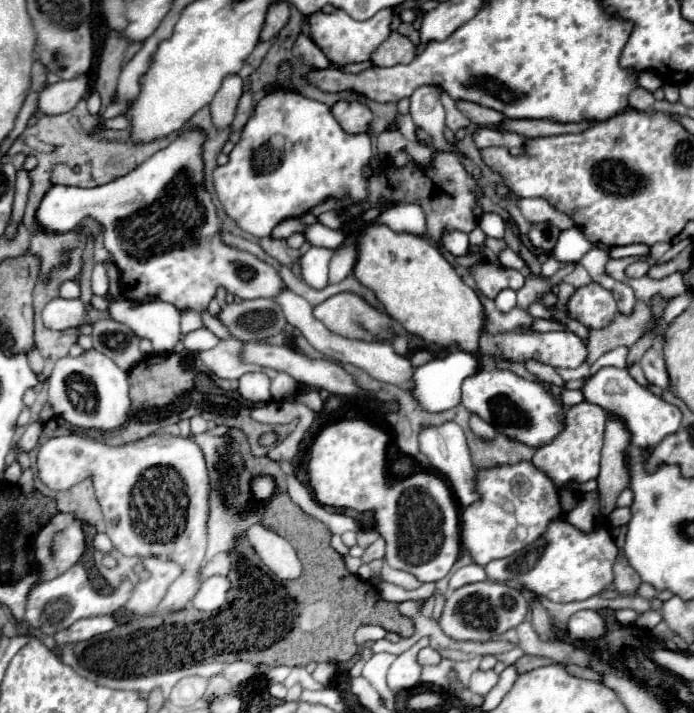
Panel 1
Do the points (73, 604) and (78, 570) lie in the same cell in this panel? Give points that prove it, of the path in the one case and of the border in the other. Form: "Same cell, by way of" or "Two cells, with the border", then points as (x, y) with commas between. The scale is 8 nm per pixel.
Same cell, by way of (73, 597)

